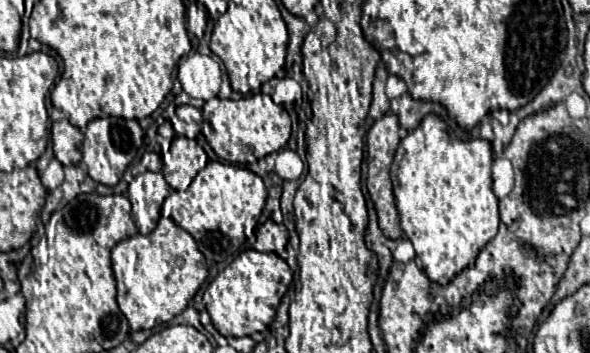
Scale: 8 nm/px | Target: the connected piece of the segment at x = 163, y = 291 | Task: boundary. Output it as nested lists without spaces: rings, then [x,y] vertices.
[[[161,218],[157,228],[147,236],[135,234],[121,240],[113,248],[111,260],[117,280],[117,304],[129,320],[131,330],[153,328],[181,314],[207,278],[207,262],[193,236],[169,218]]]

